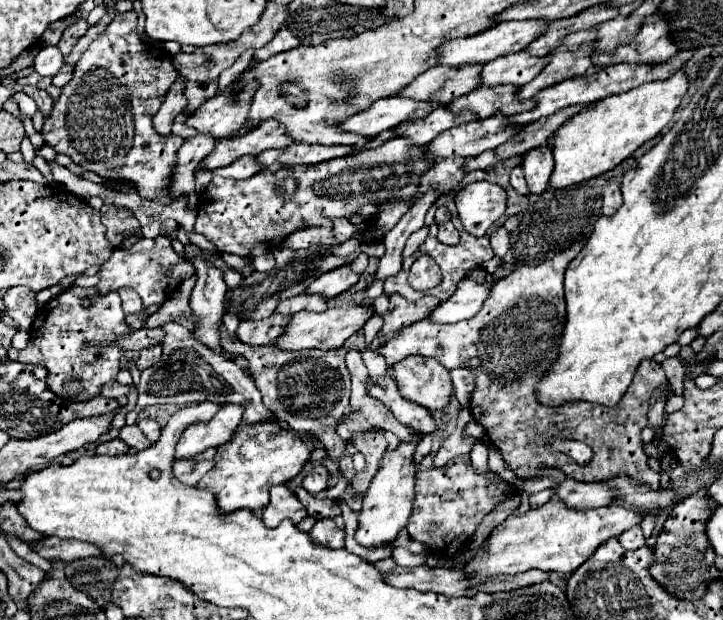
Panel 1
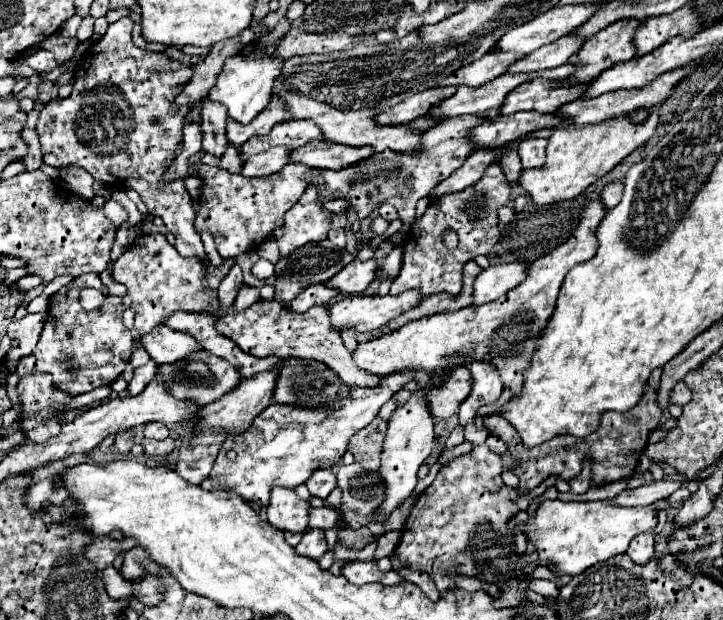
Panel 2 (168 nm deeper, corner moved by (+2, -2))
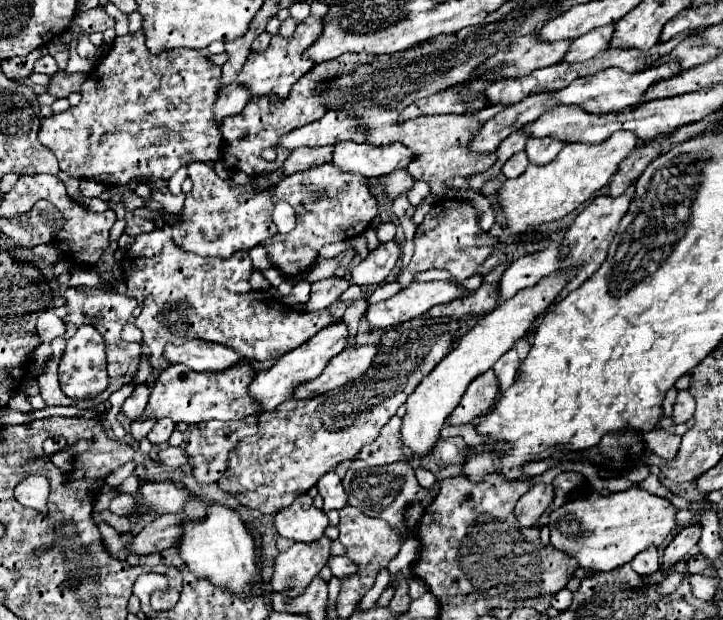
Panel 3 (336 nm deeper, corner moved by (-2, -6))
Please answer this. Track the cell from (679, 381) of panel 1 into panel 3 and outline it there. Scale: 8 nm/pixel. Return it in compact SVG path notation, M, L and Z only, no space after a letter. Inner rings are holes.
M680 390L678 392L678 398L676 398L676 404L674 404L674 412L672 412L672 420L674 424L680 424L680 422L686 422L694 416L694 398L690 396L688 390Z

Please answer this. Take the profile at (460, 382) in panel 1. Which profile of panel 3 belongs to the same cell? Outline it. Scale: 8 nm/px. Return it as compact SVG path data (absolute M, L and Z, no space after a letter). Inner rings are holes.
M516 348L508 350L494 366L492 366L496 378L498 378L498 384L500 384L500 392L504 392L504 388L510 388L512 382L514 382L514 374L518 370L518 354L516 354Z

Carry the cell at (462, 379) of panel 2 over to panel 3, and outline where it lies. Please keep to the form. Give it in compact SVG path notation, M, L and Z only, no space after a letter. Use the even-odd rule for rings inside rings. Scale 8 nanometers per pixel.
M488 370L470 382L460 404L454 408L454 412L448 416L446 422L452 426L472 422L476 416L490 410L496 396L498 396L498 382L496 382L494 372Z

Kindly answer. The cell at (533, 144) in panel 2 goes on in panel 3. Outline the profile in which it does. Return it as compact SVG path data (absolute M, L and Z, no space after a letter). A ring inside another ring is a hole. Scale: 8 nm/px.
M528 138L526 142L526 154L532 164L548 164L554 160L554 156L562 150L564 142L560 140L548 140L548 138Z

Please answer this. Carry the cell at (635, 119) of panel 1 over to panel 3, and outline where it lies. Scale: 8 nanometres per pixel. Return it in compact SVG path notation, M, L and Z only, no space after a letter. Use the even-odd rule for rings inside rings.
M620 130L600 144L566 144L550 164L528 164L524 174L514 180L506 180L498 192L500 206L506 214L506 224L514 234L520 234L542 222L552 222L570 214L608 184L614 172L618 172L620 162L634 152L636 144L638 138L632 136L632 132Z

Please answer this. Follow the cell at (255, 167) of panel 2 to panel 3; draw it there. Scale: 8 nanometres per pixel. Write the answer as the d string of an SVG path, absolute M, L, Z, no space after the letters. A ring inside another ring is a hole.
M332 146L322 148L296 148L290 152L290 156L282 164L282 174L290 176L300 170L310 170L312 166L324 164L332 160Z

